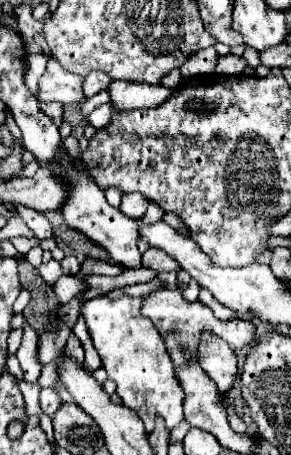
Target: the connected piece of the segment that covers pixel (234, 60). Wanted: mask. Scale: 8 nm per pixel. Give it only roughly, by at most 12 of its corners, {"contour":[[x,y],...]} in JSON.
{"contour":[[219,56],[214,73],[240,76],[248,68],[241,56]]}

